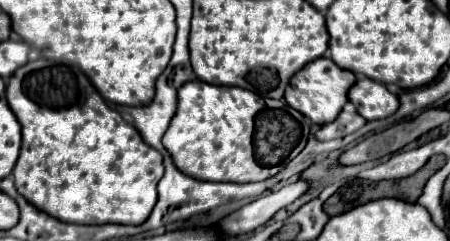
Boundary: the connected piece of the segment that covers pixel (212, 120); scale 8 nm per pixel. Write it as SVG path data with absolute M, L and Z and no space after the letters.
M189 81L179 89L177 113L169 123L169 129L163 135L163 145L171 153L173 163L185 175L207 179L207 181L231 181L231 183L251 183L265 181L267 177L281 171L281 165L261 167L253 155L253 131L255 131L255 115L265 109L265 101L261 95L241 89L241 87L221 87L205 81Z

